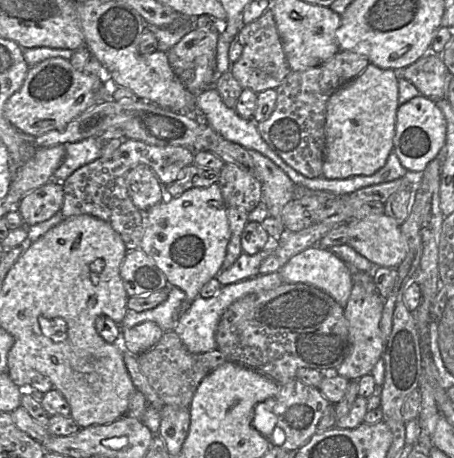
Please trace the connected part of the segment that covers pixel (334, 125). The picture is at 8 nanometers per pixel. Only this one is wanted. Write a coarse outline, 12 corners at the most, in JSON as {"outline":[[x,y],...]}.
{"outline":[[369,63],[326,107],[322,176],[393,151],[398,78]]}

